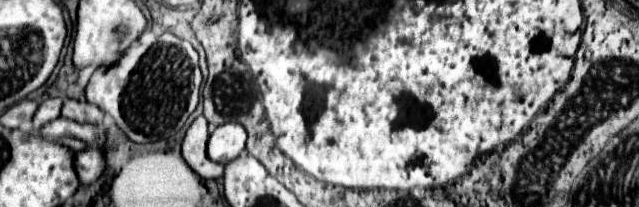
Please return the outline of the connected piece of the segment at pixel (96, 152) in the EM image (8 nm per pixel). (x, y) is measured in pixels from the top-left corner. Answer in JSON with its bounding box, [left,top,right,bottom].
[73,148,105,184]

